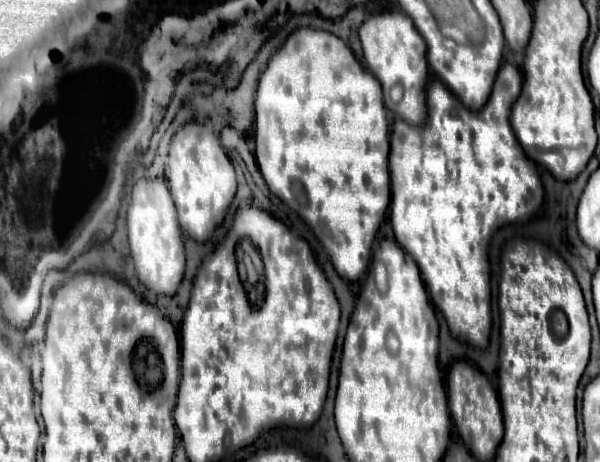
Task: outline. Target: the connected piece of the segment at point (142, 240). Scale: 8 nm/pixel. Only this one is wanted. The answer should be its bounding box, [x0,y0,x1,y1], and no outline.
[127,177,185,295]

